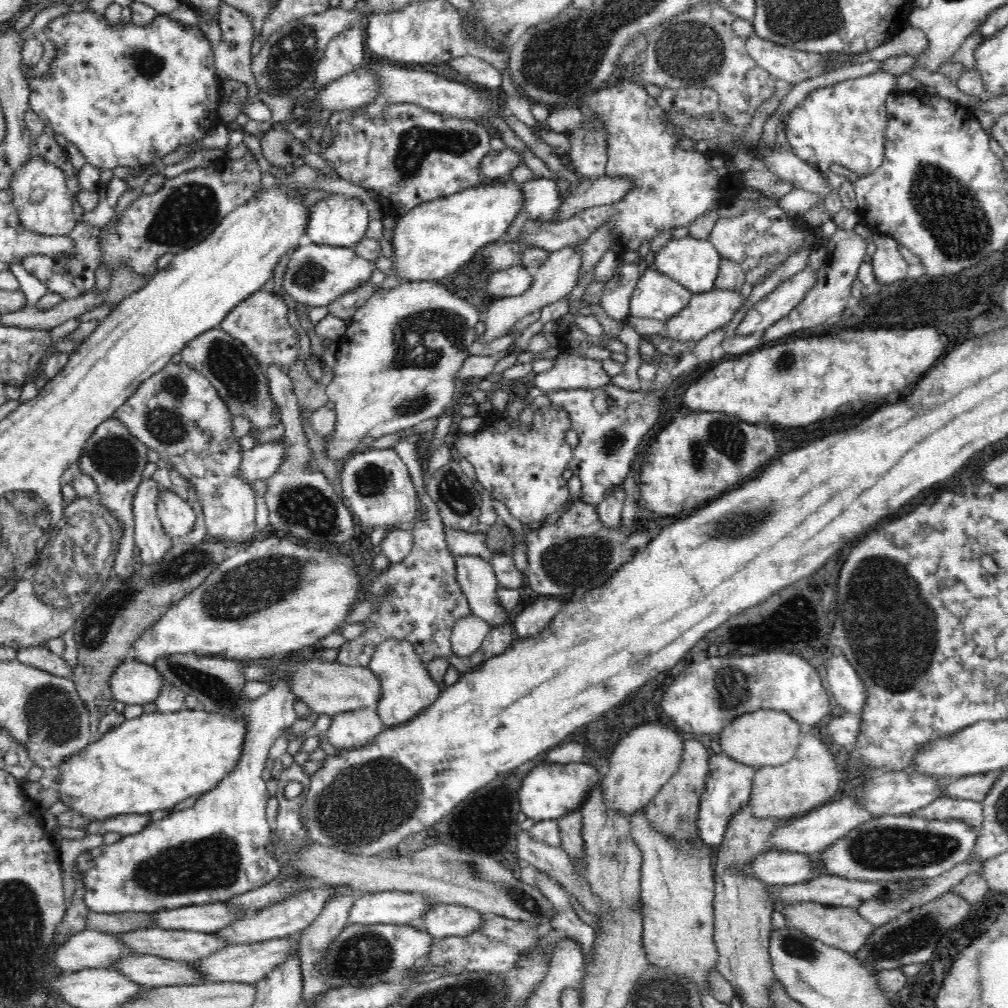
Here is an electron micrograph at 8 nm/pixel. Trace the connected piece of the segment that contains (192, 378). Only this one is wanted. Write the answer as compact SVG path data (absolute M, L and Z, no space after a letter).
M183 360L177 364L168 363L160 372L142 382L113 417L120 420L148 449L158 451L160 459L170 461L180 476L189 481L192 497L200 498L202 503L209 539L229 545L252 540L256 532L255 493L251 484L242 480L240 475L243 452L238 438L233 435L234 417L207 377Z

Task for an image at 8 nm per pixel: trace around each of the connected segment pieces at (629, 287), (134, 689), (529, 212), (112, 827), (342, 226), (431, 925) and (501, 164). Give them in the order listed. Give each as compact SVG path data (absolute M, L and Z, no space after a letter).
M623 263L605 284L600 304L610 318L623 321L629 316L629 300L644 267L639 263Z
M131 648L124 660L114 670L111 677L111 689L117 701L127 704L154 703L163 688L163 677L153 665L135 660Z
M539 177L520 184L525 195L525 216L537 221L552 222L563 204L556 181Z
M118 814L118 816L106 818L106 820L100 820L100 822L90 821L84 830L86 835L118 832L123 837L144 830L150 821L150 816L145 814Z
M332 194L330 198L318 202L308 211L308 226L306 234L312 243L350 248L358 244L368 230L368 209L364 202L356 198L344 198L340 194Z
M438 904L426 916L410 922L416 929L430 934L434 939L474 934L484 924L478 911L461 905Z
M505 147L499 152L491 151L480 164L480 178L483 182L504 179L522 161L521 152L511 147Z

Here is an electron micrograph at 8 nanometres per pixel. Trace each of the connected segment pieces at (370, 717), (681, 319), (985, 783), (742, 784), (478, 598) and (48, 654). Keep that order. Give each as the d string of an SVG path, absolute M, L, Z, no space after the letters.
M361 708L330 716L331 724L325 736L334 748L356 750L374 741L384 730L377 709Z
M715 286L712 290L693 294L689 304L686 304L678 314L670 317L670 320L665 321L665 329L661 333L666 333L666 336L682 342L702 340L707 334L714 333L715 330L730 322L734 313L740 307L740 302L742 302L742 290L718 289Z
M1002 769L990 773L959 777L957 781L943 786L942 796L981 802L988 796L988 792L992 790L992 786L994 786L1000 772L1002 772Z
M726 753L712 755L709 758L709 773L706 777L706 786L700 798L698 808L698 835L701 841L707 845L720 845L726 834L726 826L730 818L742 808L749 804L749 798L753 787L755 776L753 766L748 766L728 757Z
M457 556L455 557L456 579L462 592L468 599L471 614L480 617L490 625L493 630L499 630L508 626L508 612L501 605L496 588L499 587L494 568L487 556Z
M46 644L40 646L29 646L17 650L18 661L55 674L60 678L72 678L74 668L60 655L52 652Z

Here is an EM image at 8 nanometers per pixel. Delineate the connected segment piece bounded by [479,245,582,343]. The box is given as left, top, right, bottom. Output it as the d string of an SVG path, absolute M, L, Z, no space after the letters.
M580 245L577 247L565 246L559 251L549 253L544 264L541 264L540 268L532 275L533 282L526 292L518 296L500 297L492 300L487 308L486 330L482 334L483 338L479 338L479 340L487 343L495 338L504 337L506 334L510 334L511 328L521 318L566 297L578 282L580 268L582 268L582 246Z

